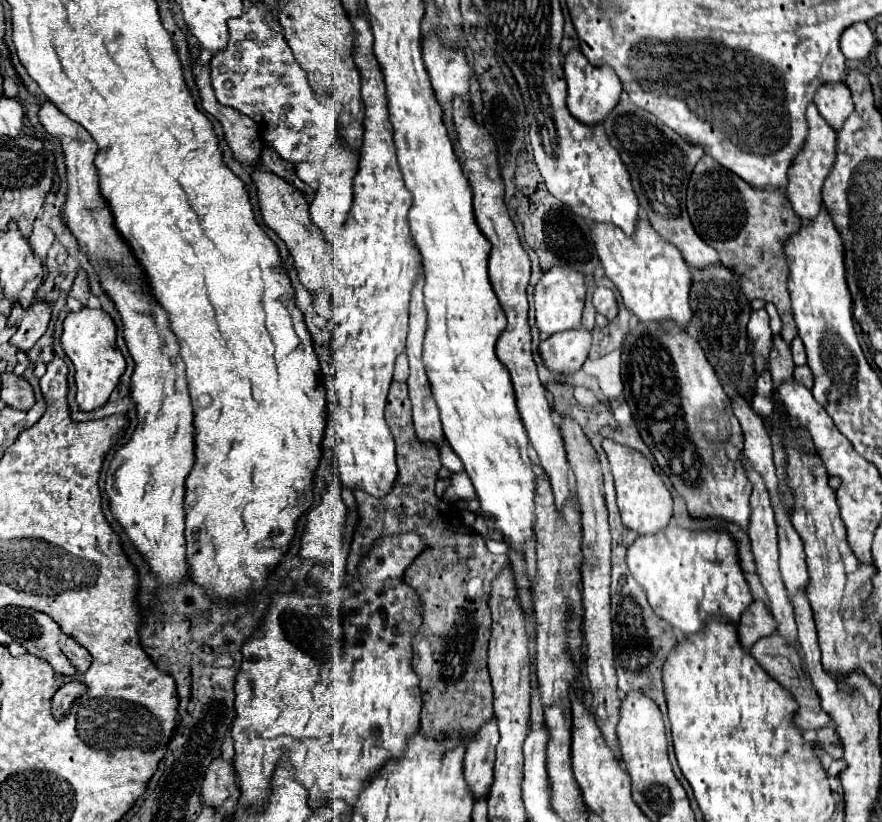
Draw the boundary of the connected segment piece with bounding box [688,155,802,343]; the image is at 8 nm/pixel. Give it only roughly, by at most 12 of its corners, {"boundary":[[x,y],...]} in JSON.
{"boundary":[[704,155],[688,183],[696,233],[744,295],[794,325],[784,239],[802,225],[784,191]]}

